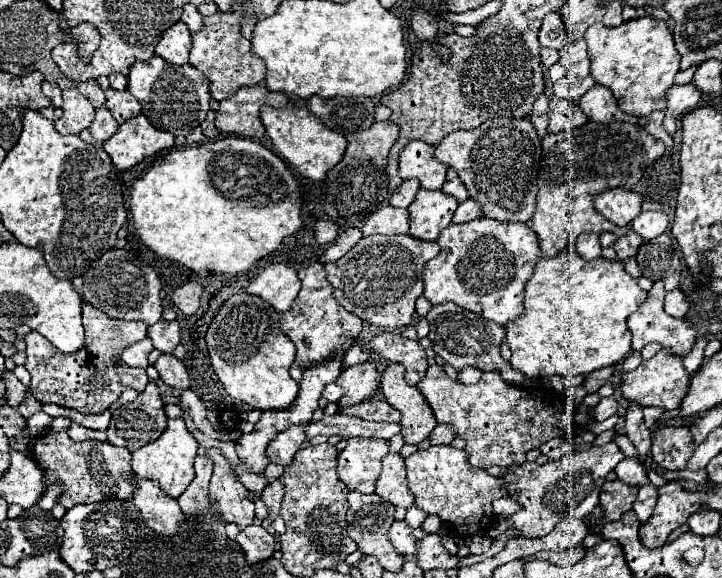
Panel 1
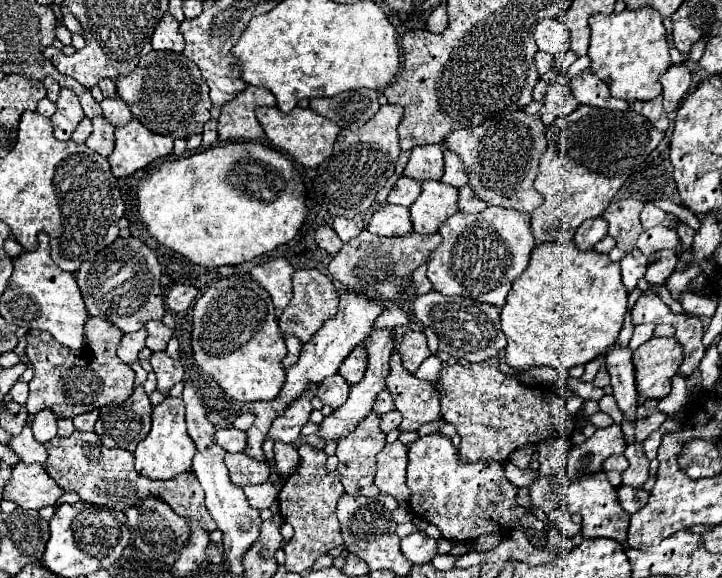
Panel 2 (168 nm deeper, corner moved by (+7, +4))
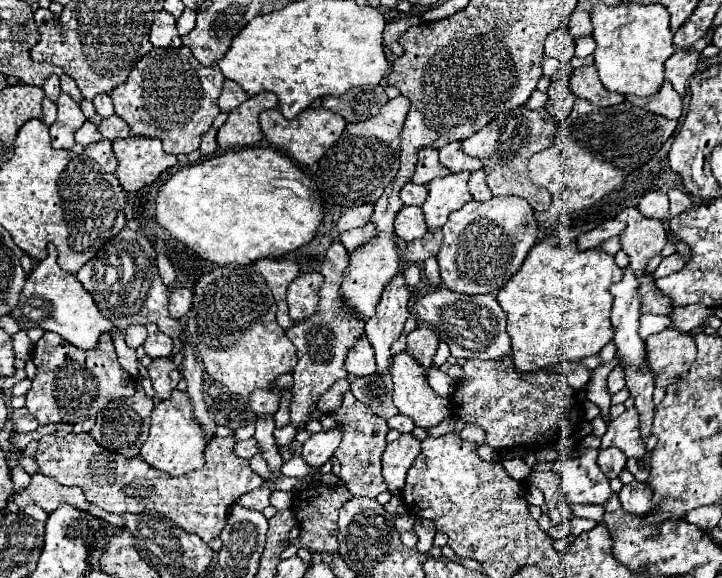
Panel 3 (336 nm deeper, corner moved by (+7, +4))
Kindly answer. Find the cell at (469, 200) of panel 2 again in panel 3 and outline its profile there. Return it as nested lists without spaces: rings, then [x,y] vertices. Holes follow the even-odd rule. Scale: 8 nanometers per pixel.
[[[478,169],[470,175],[470,193],[476,201],[484,201],[484,199],[490,199],[492,197],[492,191],[488,189],[486,185],[486,171],[484,169]]]

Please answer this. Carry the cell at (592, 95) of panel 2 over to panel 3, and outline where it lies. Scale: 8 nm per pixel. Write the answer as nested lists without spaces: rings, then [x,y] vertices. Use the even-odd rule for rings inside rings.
[[[594,65],[574,69],[572,75],[570,75],[570,89],[572,89],[574,95],[588,99],[590,103],[604,105],[604,107],[624,101],[624,95],[610,93],[610,91],[604,89],[604,85],[598,79],[598,71],[596,71]]]

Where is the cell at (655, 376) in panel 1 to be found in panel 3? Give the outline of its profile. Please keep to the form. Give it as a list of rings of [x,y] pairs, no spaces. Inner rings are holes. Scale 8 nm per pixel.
[[[664,329],[646,339],[648,363],[656,371],[656,387],[666,387],[688,375],[690,363],[696,357],[696,343],[692,333],[678,329]]]

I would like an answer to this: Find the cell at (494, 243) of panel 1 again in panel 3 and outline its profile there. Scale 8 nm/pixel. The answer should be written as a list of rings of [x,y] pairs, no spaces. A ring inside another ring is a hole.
[[[520,197],[468,201],[462,209],[450,213],[442,231],[444,241],[438,253],[442,281],[446,289],[468,295],[496,295],[496,291],[522,267],[528,251],[536,243],[534,211]]]

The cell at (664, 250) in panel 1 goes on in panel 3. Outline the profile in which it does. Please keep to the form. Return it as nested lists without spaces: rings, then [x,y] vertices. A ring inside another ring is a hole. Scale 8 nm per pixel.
[[[674,253],[674,255],[666,257],[666,259],[662,259],[662,263],[660,263],[660,267],[656,269],[654,277],[658,279],[658,277],[664,277],[664,275],[670,275],[670,273],[676,273],[676,271],[684,269],[684,265],[686,265],[686,259],[684,259],[684,257],[680,255],[680,253]]]

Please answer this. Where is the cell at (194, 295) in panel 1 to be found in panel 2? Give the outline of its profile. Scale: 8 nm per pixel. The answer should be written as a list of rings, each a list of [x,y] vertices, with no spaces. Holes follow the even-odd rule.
[[[178,283],[178,285],[174,285],[174,287],[170,289],[170,293],[168,293],[168,297],[166,297],[166,305],[168,305],[170,311],[182,313],[182,311],[186,311],[186,309],[192,305],[196,293],[198,293],[196,287],[192,287],[192,285],[180,285],[180,283]]]

